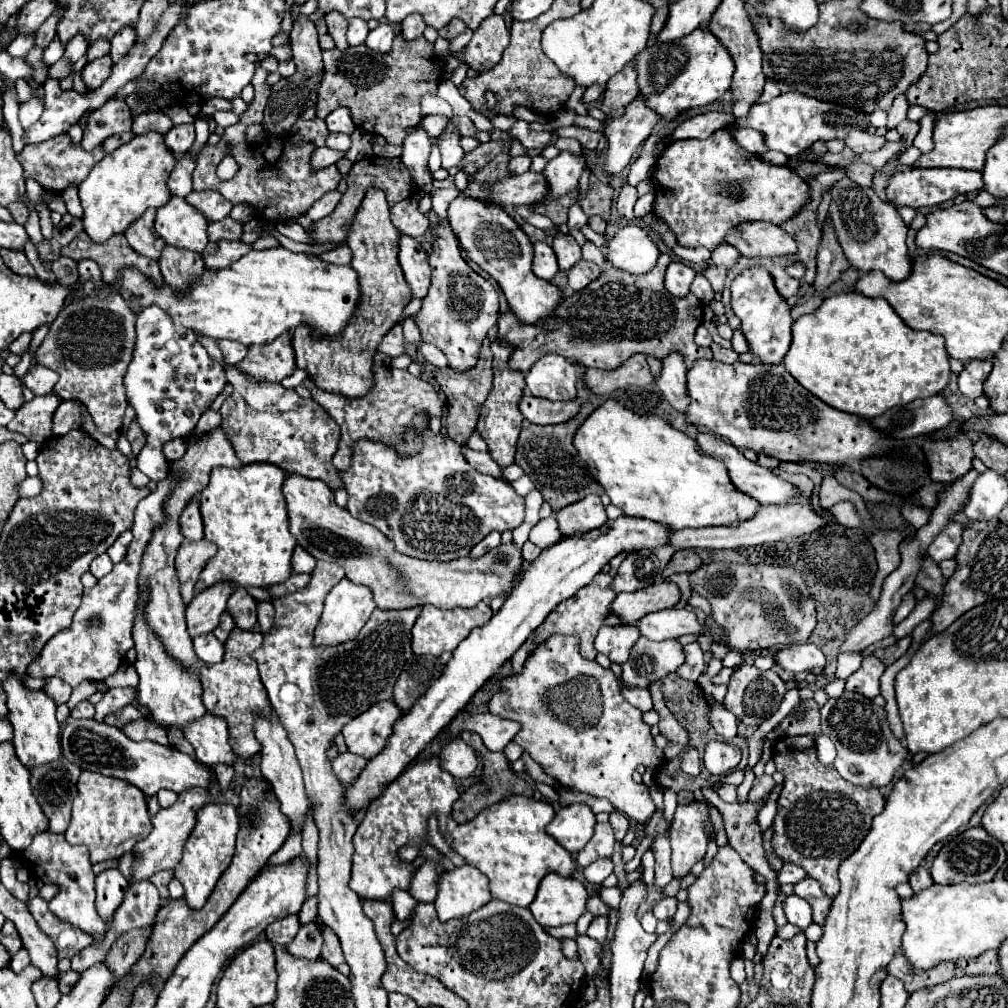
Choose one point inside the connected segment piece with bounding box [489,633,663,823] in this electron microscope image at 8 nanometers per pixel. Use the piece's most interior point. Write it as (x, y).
(575, 723)

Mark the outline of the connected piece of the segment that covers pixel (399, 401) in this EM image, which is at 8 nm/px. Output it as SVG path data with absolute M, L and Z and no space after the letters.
M375 365L373 373L375 373L375 387L371 389L369 395L359 399L347 399L335 393L325 393L319 387L311 385L311 381L303 381L303 385L311 391L313 401L317 401L341 427L339 447L333 457L333 465L339 471L347 471L351 467L353 445L361 439L371 439L371 441L391 445L401 457L417 455L423 447L423 435L415 433L413 419L421 415L429 423L433 417L443 415L445 403L441 401L439 391L431 383L417 379L409 371L401 371L391 365Z

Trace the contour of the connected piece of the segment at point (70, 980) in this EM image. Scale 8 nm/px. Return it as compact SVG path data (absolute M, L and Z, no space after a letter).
M67 971L67 973L59 973L57 981L59 981L59 987L61 987L61 993L69 993L71 987L75 985L75 981L79 979L79 973L75 971Z

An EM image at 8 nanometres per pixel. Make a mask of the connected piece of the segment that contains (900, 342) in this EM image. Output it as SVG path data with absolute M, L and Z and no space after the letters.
M855 291L833 293L819 309L815 309L815 313L797 319L791 329L793 343L783 365L805 389L827 405L835 405L835 409L871 419L883 415L895 405L941 393L947 385L949 357L945 353L943 337L929 331L913 331L885 299L871 299Z

